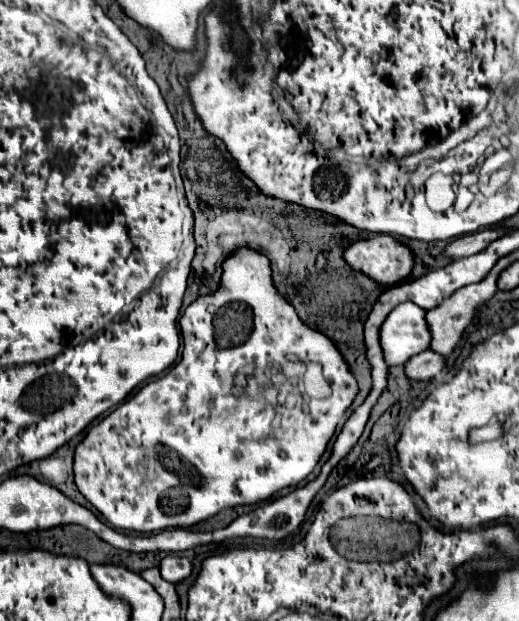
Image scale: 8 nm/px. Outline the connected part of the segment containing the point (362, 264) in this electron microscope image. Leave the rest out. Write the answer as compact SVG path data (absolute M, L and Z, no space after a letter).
M385 234L353 242L349 248L345 248L343 260L353 270L371 276L371 280L383 286L405 280L413 268L411 250Z

